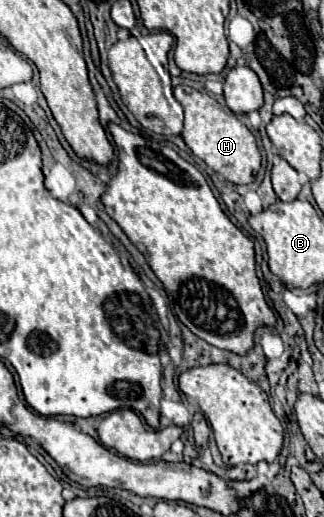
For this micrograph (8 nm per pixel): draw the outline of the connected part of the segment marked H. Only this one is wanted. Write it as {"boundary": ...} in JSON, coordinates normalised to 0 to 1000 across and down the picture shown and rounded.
{"boundary":[[[540,166],[534,182],[571,213],[571,248],[559,263],[571,279],[590,286],[590,294],[670,337],[682,337],[694,348],[719,356],[775,356],[806,325],[806,294],[769,248],[750,236],[738,236],[719,217],[701,217],[639,178],[614,178],[590,166]]]}

